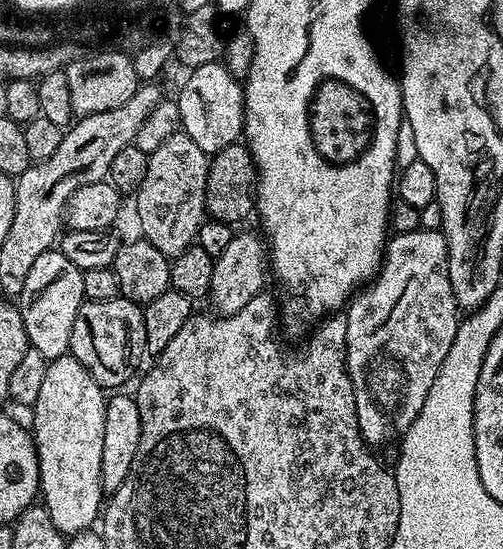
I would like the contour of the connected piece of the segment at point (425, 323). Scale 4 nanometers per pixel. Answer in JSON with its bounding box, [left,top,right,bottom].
[345,231,461,445]

